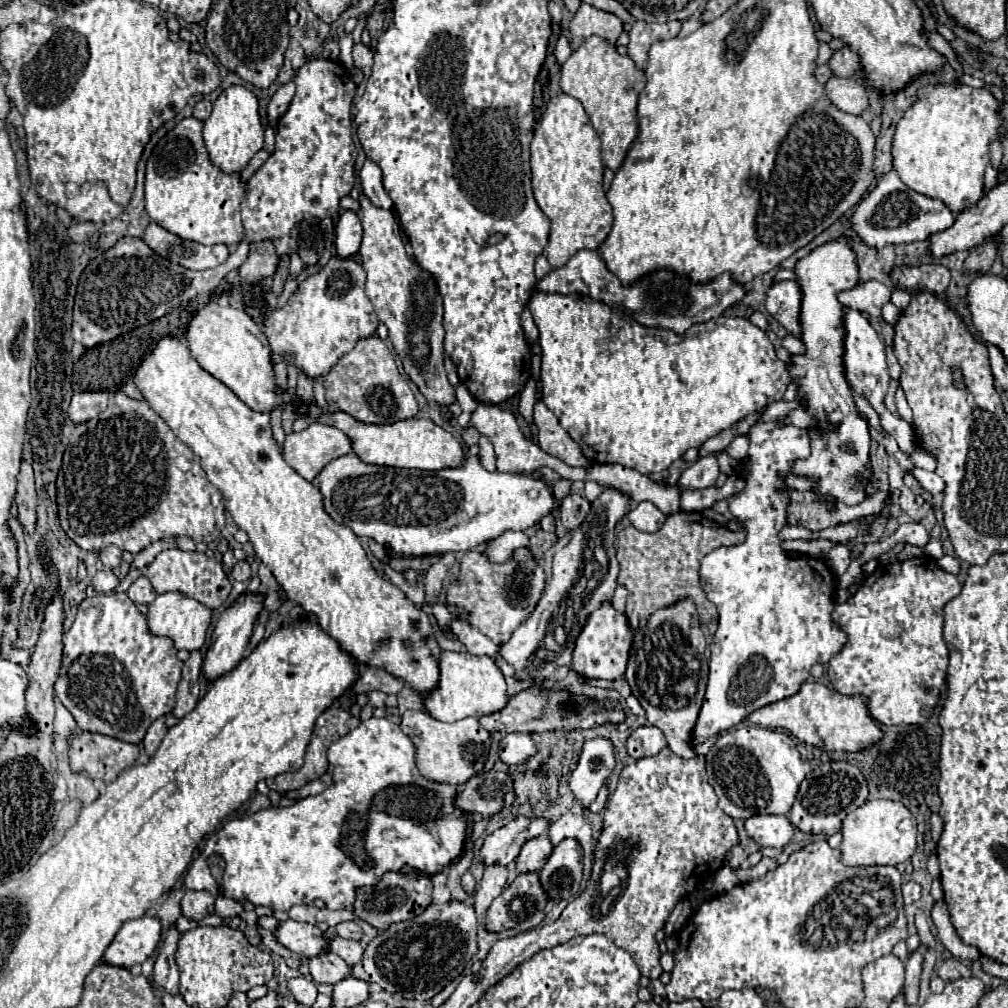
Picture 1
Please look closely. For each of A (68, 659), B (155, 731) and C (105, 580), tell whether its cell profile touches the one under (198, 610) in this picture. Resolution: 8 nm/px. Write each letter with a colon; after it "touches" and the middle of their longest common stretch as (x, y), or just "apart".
A: touches (157, 634)
B: apart
C: apart

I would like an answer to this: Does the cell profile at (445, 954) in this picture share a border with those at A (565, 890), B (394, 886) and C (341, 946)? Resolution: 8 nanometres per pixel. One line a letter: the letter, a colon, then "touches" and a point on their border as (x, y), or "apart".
A: apart
B: touches (408, 919)
C: touches (361, 958)

